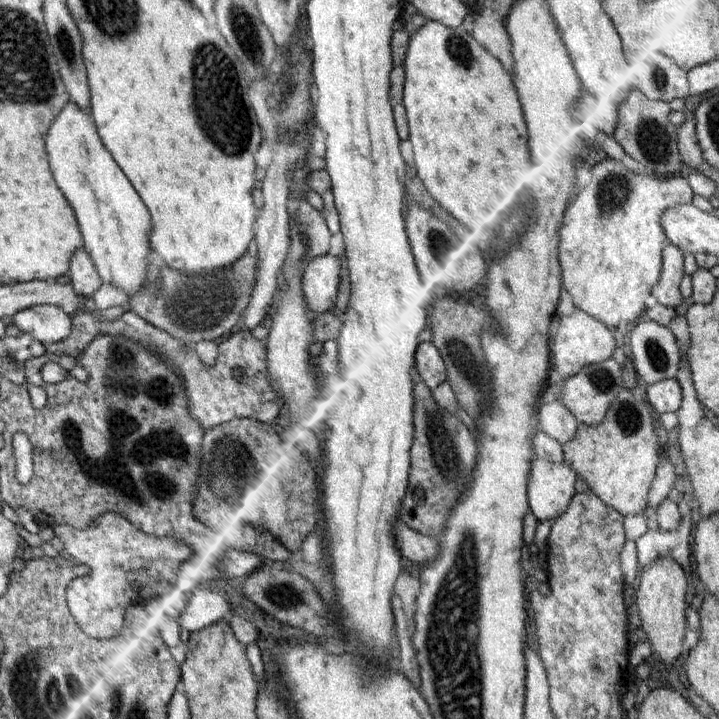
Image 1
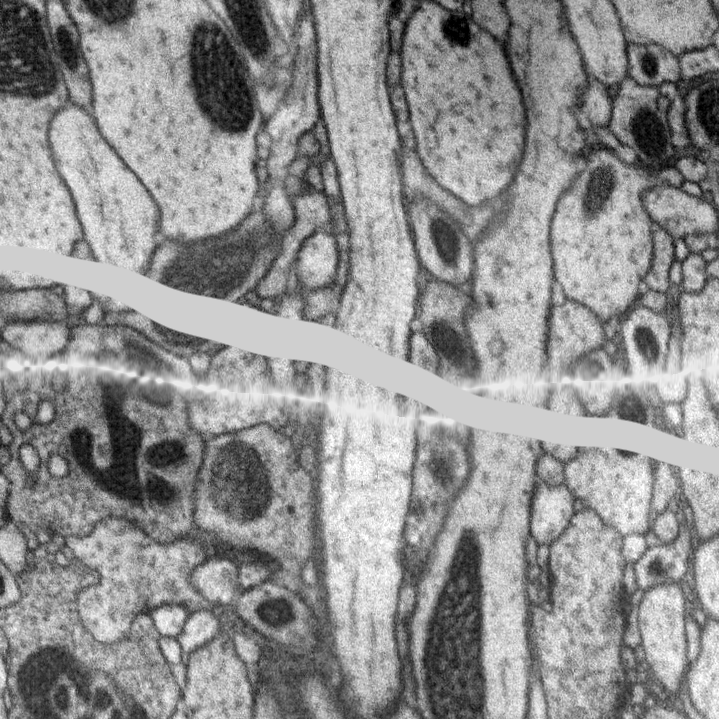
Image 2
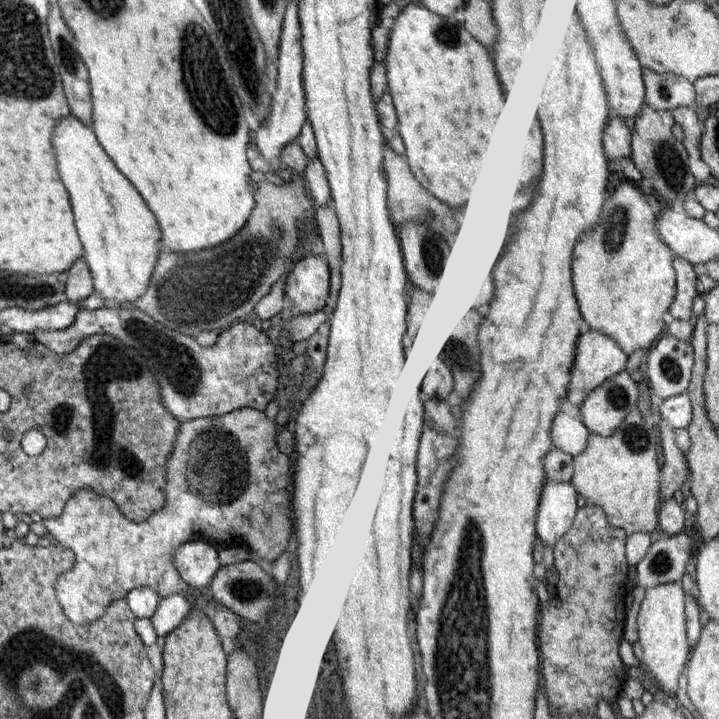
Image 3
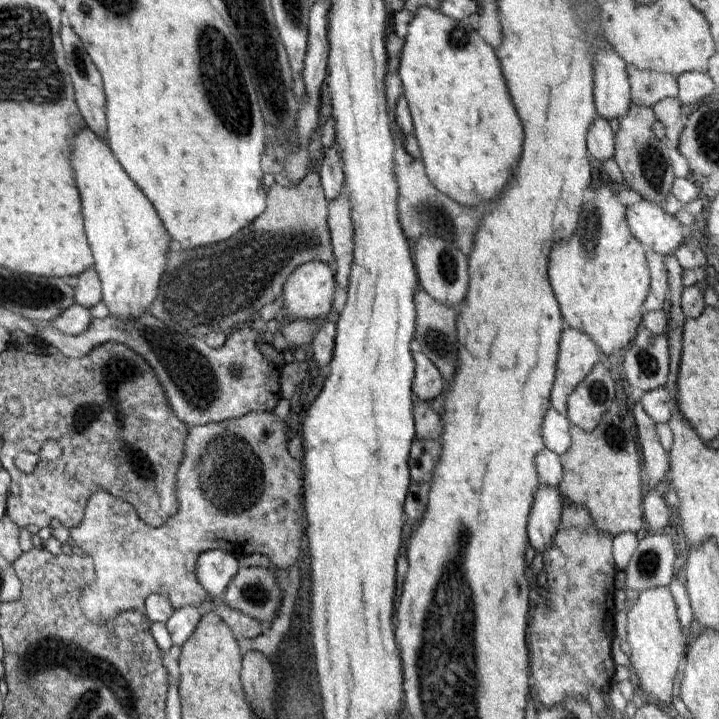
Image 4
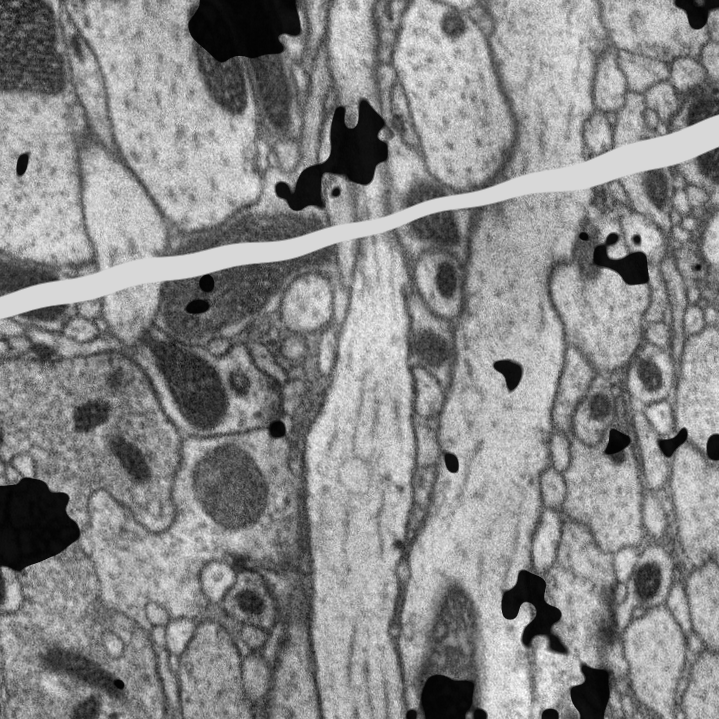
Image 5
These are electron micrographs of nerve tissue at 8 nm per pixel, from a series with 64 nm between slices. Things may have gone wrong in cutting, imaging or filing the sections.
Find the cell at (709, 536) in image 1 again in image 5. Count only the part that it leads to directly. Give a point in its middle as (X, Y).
(713, 611)

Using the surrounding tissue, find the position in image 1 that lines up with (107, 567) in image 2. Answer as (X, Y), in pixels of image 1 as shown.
(98, 559)

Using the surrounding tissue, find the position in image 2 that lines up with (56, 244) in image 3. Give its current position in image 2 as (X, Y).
(59, 236)

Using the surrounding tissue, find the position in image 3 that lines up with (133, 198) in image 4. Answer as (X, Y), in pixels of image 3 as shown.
(125, 195)

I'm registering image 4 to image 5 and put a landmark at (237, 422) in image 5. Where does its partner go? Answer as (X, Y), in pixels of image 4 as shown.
(234, 408)

